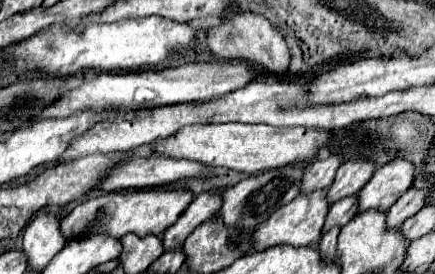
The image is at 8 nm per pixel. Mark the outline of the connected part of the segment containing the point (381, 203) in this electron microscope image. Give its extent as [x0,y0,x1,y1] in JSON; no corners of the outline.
[360,159,414,211]

